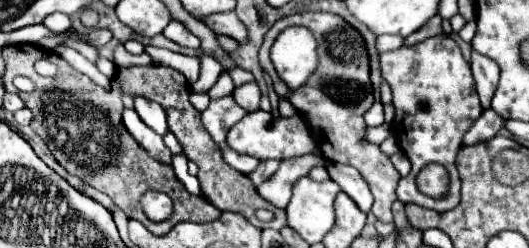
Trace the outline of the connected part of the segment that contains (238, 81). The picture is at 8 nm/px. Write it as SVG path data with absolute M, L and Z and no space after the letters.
M235 67L235 69L230 70L229 74L233 79L235 86L240 86L244 83L255 81L255 78L251 72L240 67Z

